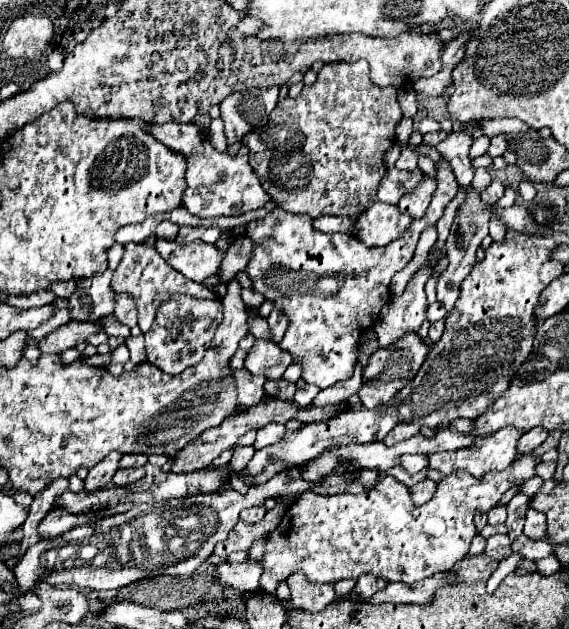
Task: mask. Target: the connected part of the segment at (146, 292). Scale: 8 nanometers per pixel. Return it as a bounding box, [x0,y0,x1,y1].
[113,244,217,332]

